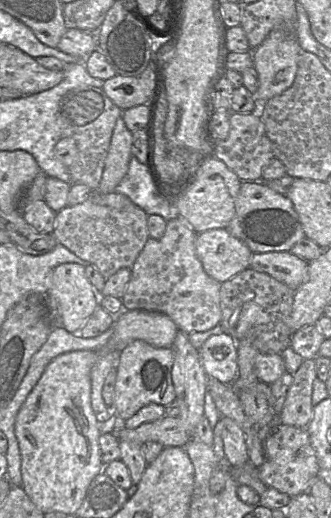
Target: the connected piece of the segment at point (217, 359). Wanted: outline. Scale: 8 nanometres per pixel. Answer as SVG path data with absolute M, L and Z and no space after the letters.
M227 333L213 335L199 349L208 378L229 385L238 377L237 342Z

